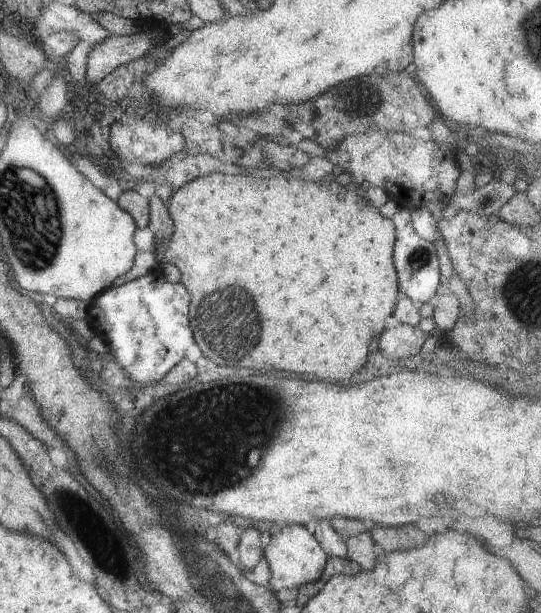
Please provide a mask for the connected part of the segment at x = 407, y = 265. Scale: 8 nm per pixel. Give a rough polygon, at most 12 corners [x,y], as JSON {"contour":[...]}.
{"contour":[[401,203],[377,207],[395,227],[393,264],[401,297],[439,292],[434,244],[420,238]]}

